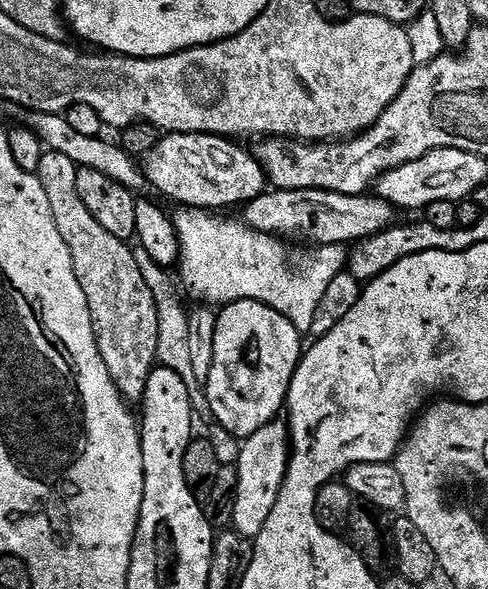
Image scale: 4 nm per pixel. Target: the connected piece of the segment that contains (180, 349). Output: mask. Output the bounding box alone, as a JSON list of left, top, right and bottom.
[133,245,216,426]

